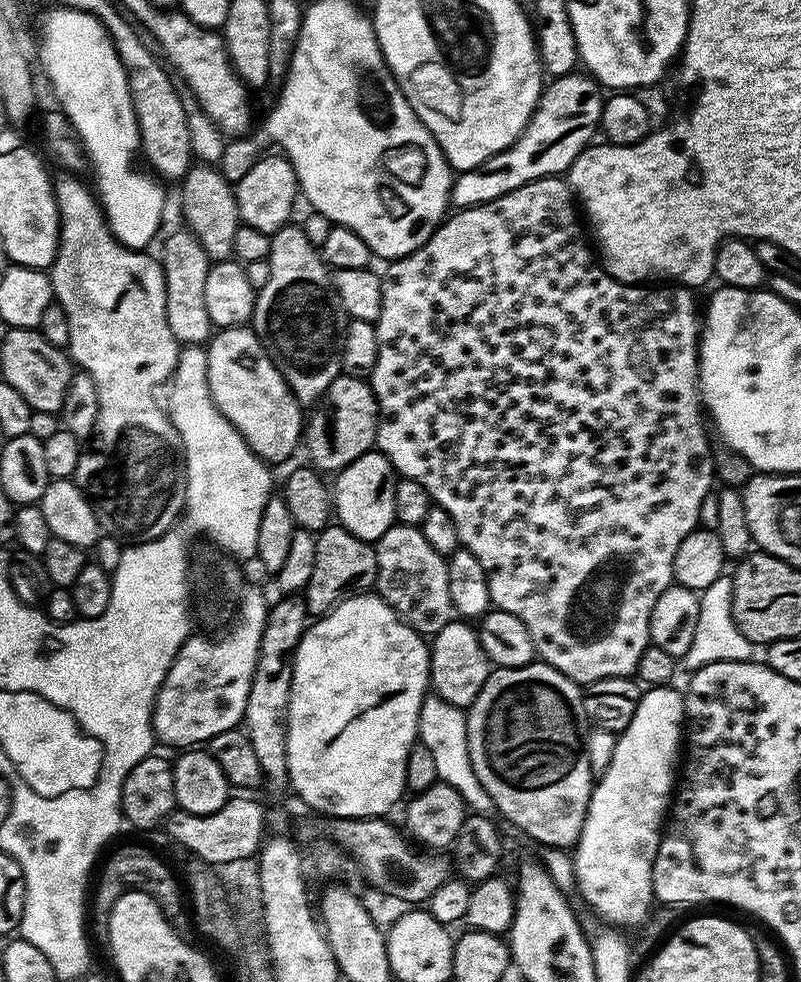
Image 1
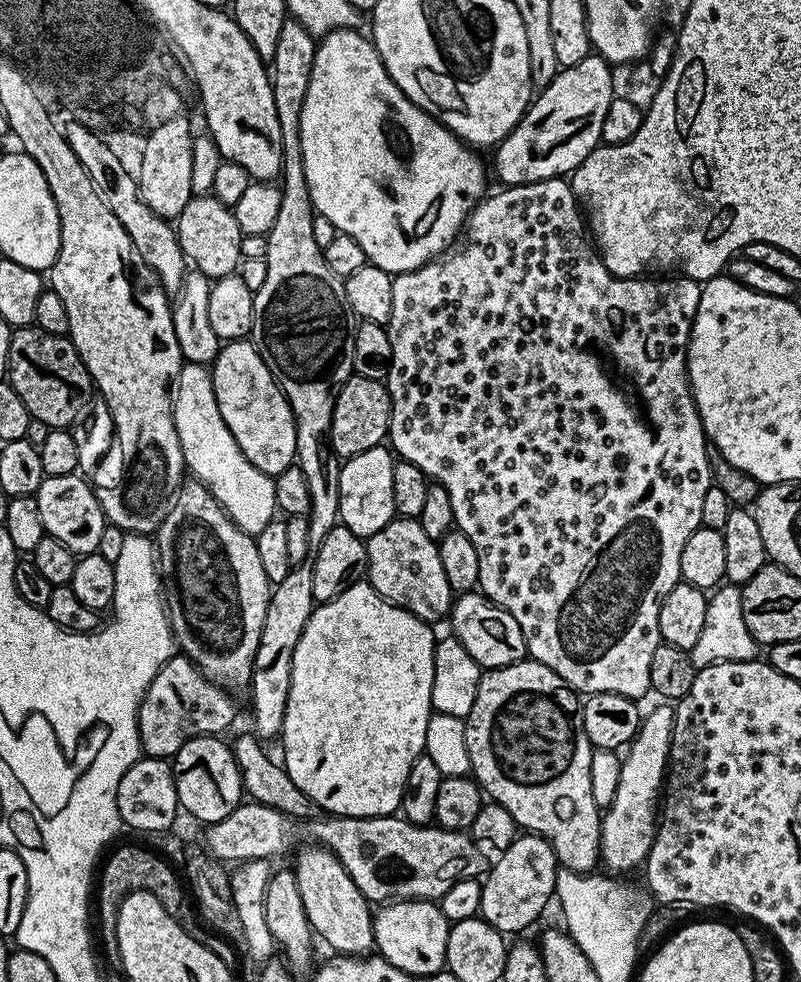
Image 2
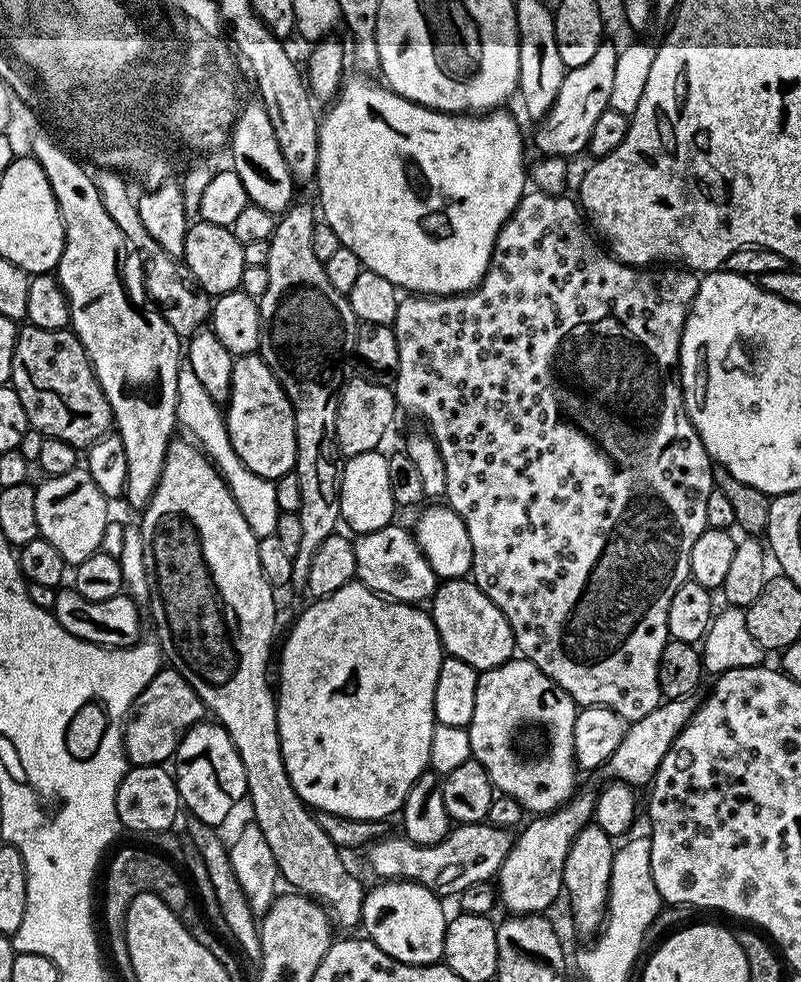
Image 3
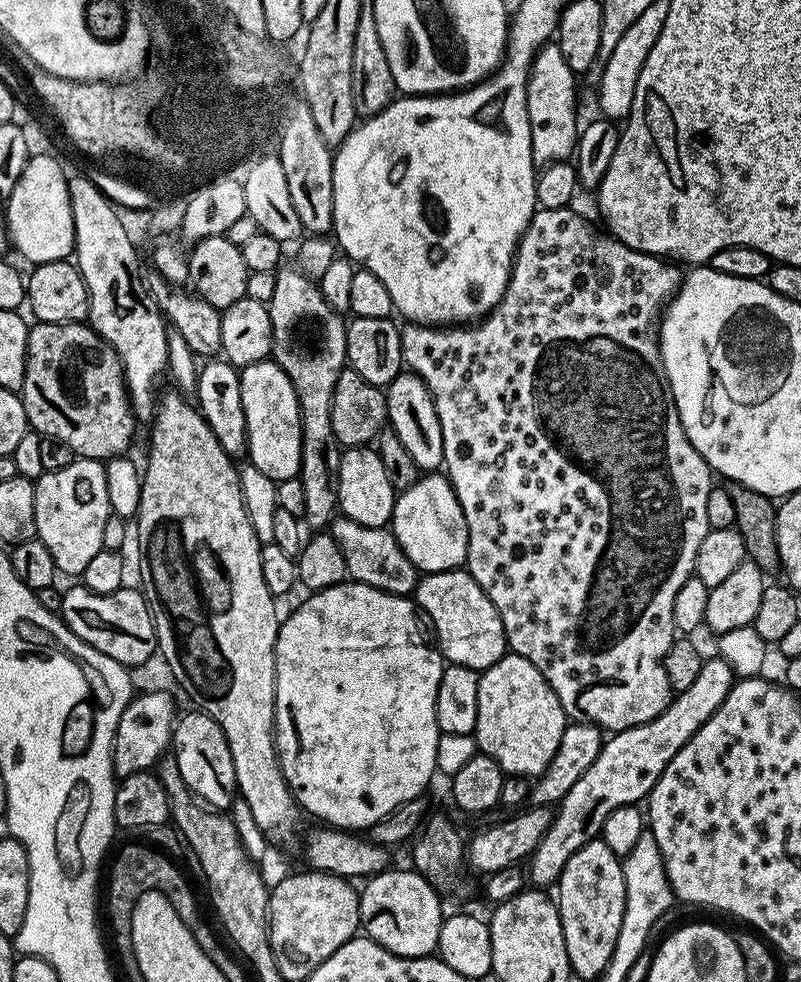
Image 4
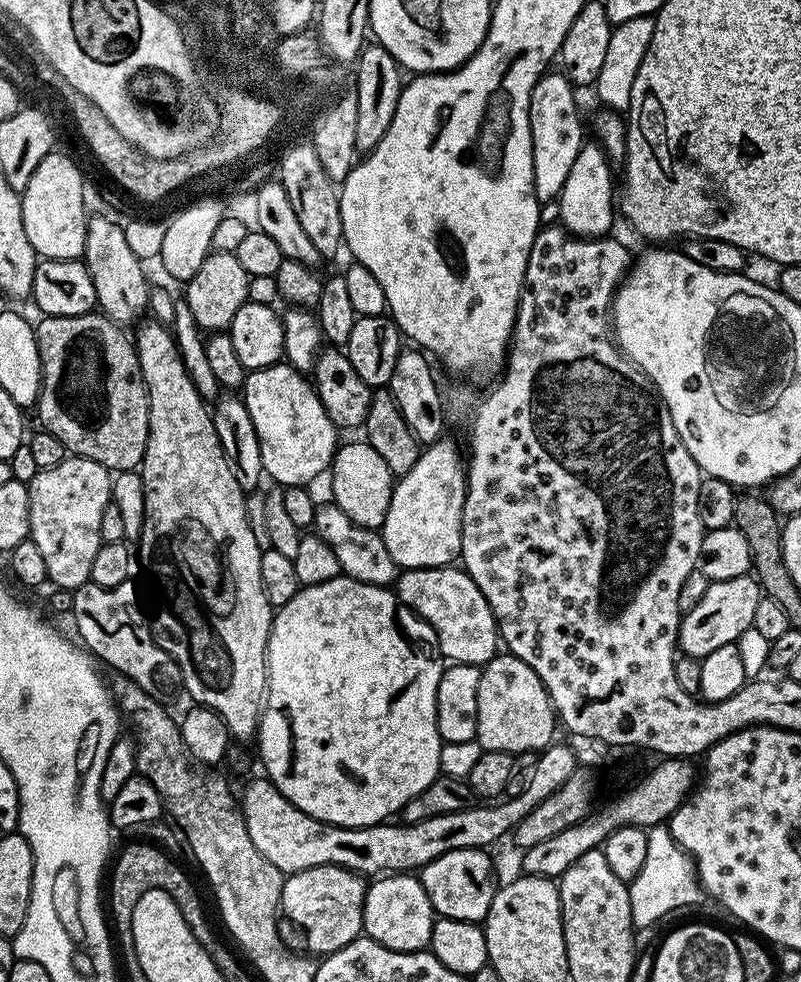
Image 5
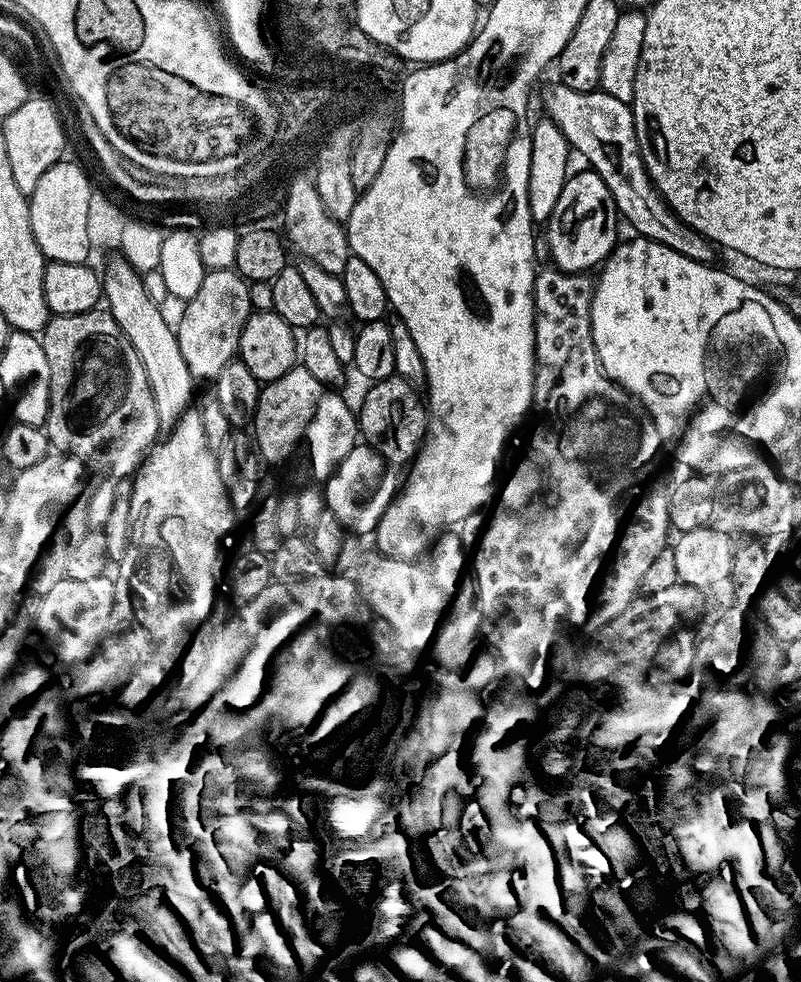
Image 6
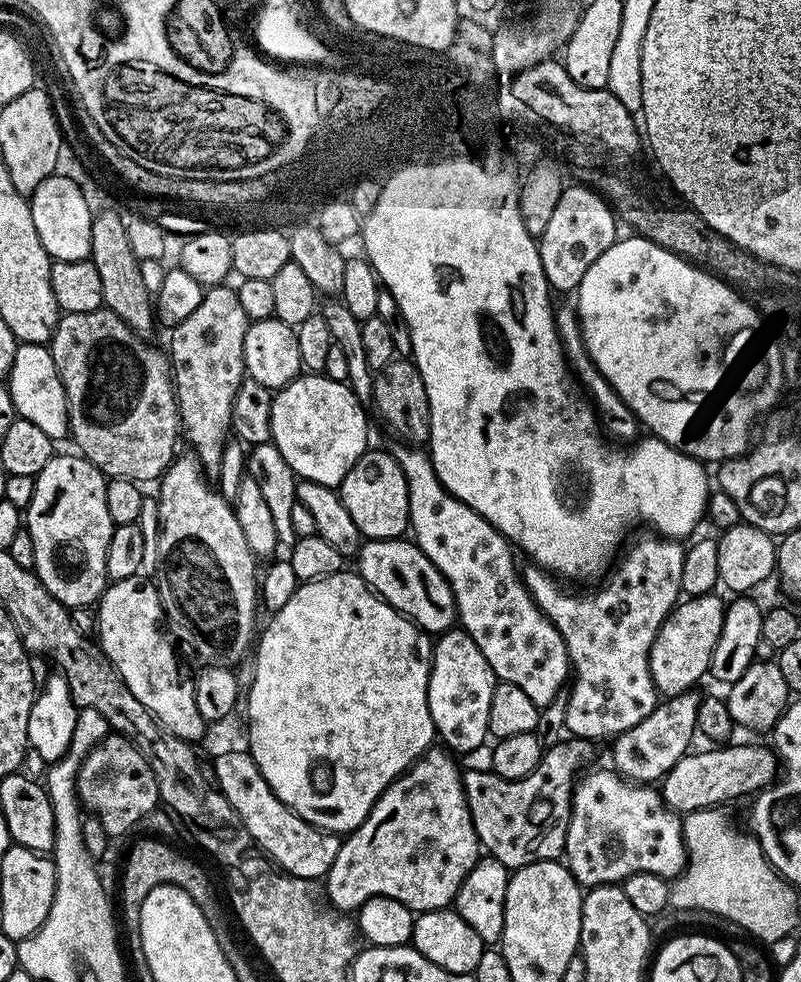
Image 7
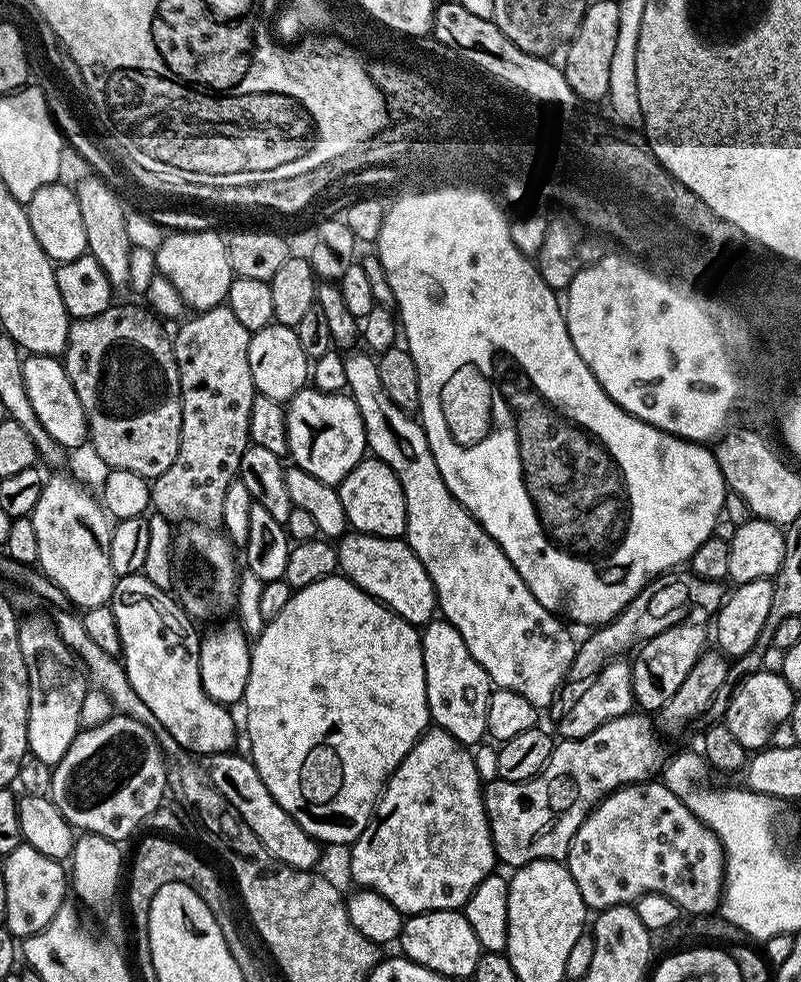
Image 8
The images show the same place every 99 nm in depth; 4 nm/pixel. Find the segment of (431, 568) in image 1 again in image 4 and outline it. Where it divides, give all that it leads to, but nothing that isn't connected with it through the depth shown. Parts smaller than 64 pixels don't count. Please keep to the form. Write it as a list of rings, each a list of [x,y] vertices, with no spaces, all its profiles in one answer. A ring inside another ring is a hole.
[[[340,514],[333,519],[330,531],[334,542],[338,542],[338,550],[342,550],[346,558],[349,577],[355,583],[374,586],[395,596],[411,597],[415,593],[418,569],[414,562],[410,562],[410,558],[406,558],[402,546],[398,546],[394,534],[387,527],[367,528]]]

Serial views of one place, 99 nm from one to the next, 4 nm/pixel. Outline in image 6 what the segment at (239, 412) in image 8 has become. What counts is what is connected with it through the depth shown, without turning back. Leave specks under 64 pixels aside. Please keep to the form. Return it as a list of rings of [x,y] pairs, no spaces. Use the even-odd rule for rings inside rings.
[[[235,267],[209,268],[202,278],[202,286],[198,286],[198,294],[194,294],[194,298],[183,305],[184,313],[181,314],[180,321],[175,321],[174,327],[178,338],[178,350],[182,350],[182,358],[186,360],[186,366],[190,370],[193,381],[215,381],[216,376],[222,374],[222,366],[237,359],[242,326],[246,326],[249,316],[254,311],[248,286],[249,281],[245,280]]]

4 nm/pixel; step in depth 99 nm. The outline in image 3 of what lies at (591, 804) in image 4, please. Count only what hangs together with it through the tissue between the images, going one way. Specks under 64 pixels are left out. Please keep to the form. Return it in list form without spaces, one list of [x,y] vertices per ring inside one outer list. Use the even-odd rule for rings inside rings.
[[[695,695],[683,696],[677,700],[664,700],[657,708],[650,710],[650,714],[646,714],[646,718],[631,721],[622,742],[618,742],[614,754],[606,765],[606,772],[612,775],[609,777],[622,784],[651,785],[662,758],[666,758],[674,738],[678,738],[678,734],[684,729],[686,722],[690,722],[697,707],[698,700]],[[573,791],[565,804],[555,812],[546,812],[529,819],[513,839],[510,854],[494,877],[498,900],[505,913],[534,916],[547,913],[548,907],[564,892],[564,867],[570,846],[583,828],[593,823],[597,793]],[[532,820],[532,821],[531,821]],[[520,835],[520,836],[519,836]]]

